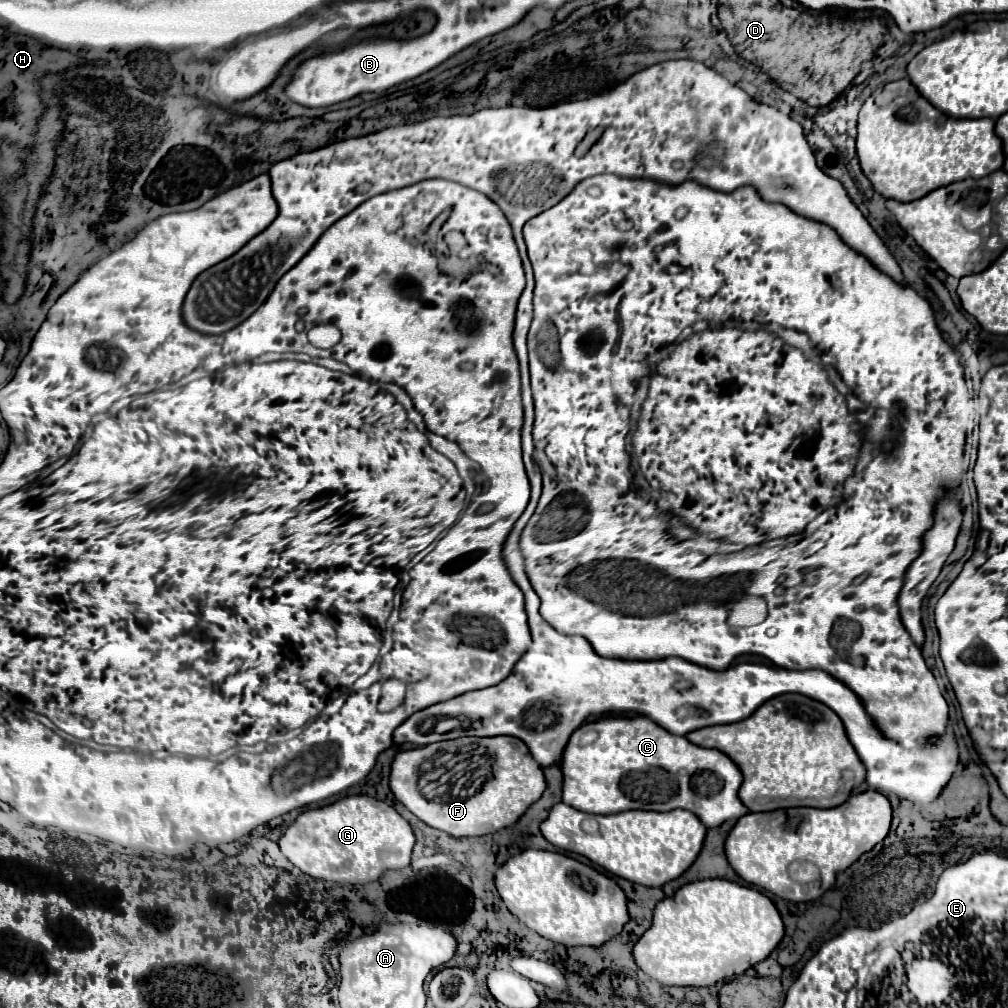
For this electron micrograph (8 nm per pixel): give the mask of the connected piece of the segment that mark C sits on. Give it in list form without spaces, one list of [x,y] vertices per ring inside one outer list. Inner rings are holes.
[[[600,717],[580,725],[572,733],[568,747],[562,753],[562,775],[562,801],[584,813],[610,815],[632,809],[688,809],[696,813],[706,827],[718,827],[726,819],[738,819],[746,815],[746,807],[742,807],[742,801],[738,799],[738,789],[742,783],[740,769],[718,749],[702,749],[692,745],[686,737],[668,733],[648,717]]]

